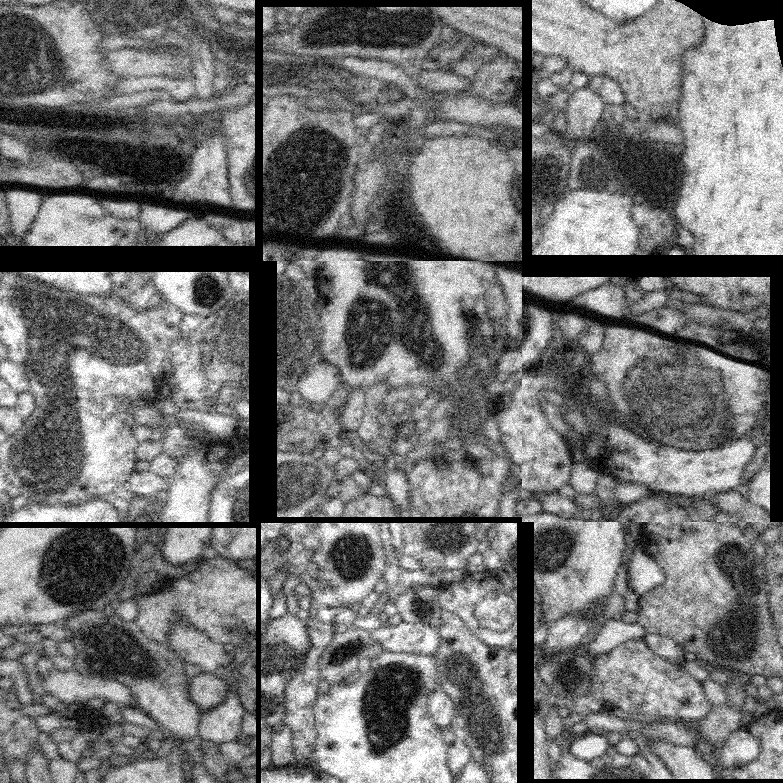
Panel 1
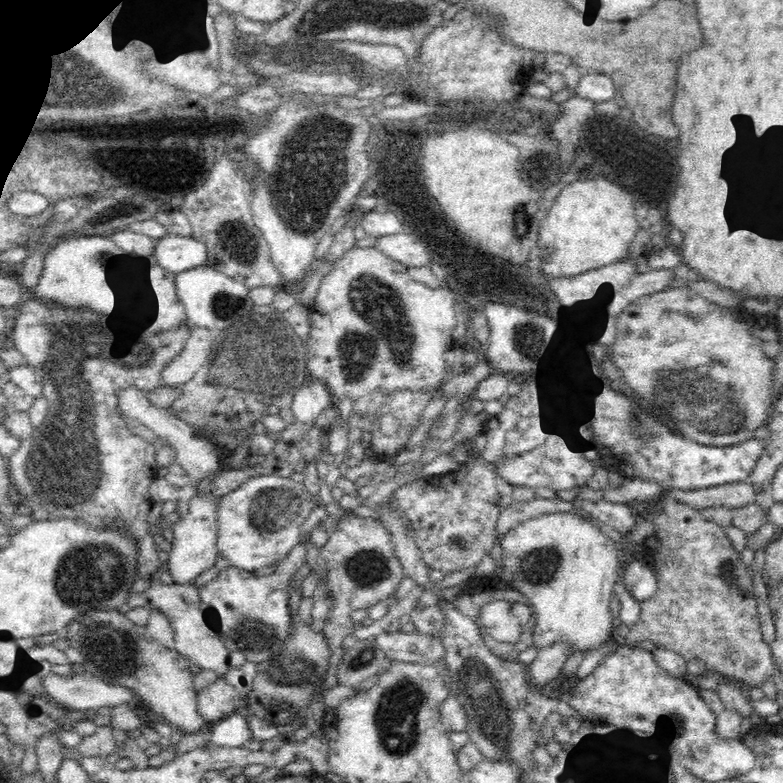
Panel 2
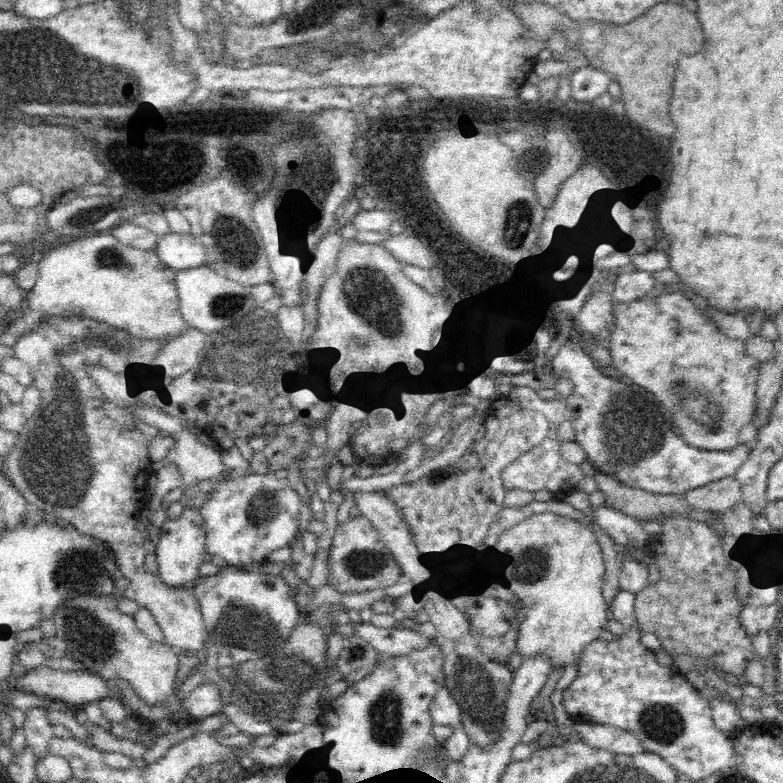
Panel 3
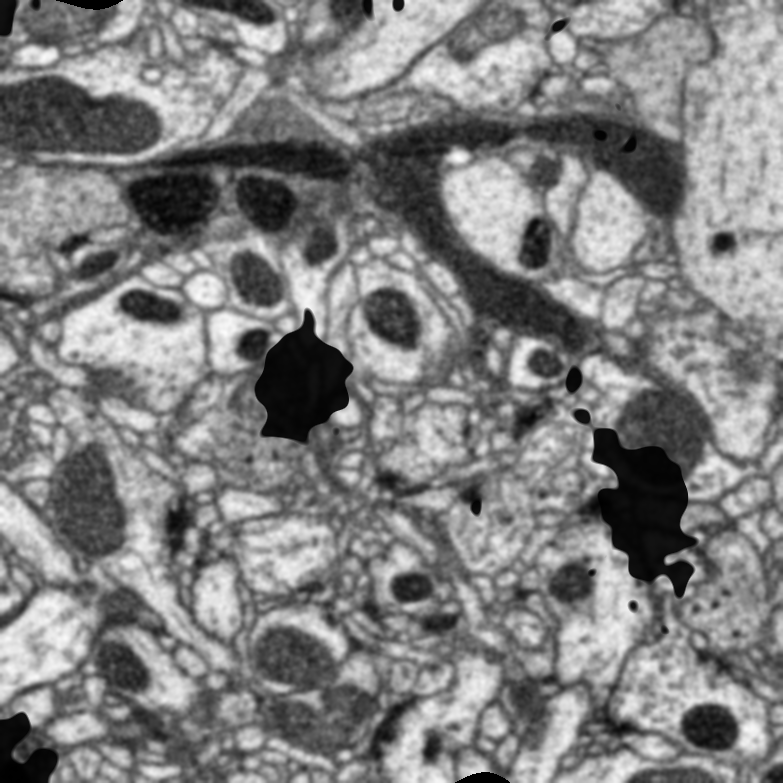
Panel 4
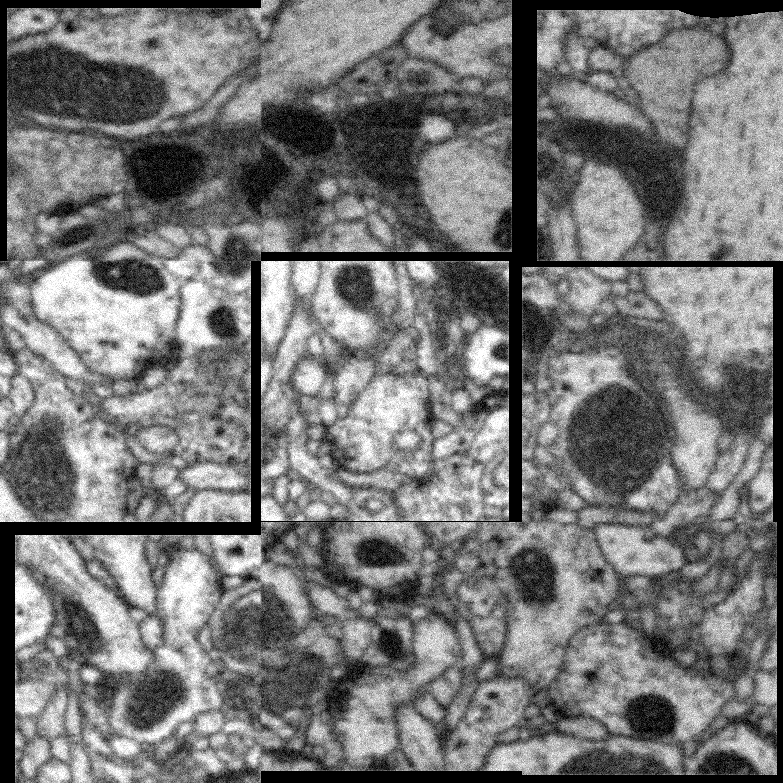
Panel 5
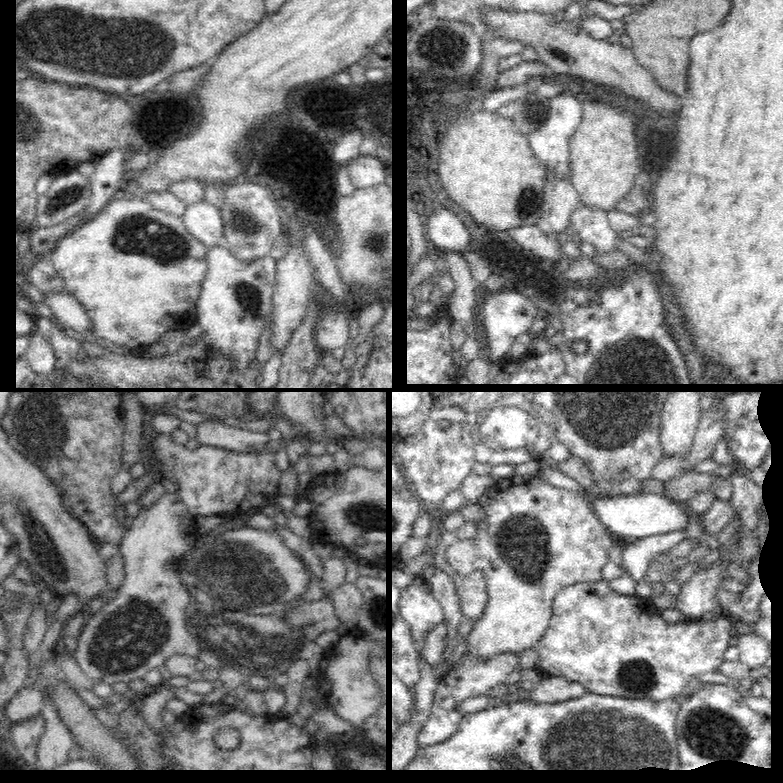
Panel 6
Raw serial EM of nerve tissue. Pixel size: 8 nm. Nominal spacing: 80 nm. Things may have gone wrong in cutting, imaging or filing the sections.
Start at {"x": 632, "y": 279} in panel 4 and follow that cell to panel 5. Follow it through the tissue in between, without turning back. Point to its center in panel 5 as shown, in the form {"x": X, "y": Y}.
{"x": 587, "y": 291}

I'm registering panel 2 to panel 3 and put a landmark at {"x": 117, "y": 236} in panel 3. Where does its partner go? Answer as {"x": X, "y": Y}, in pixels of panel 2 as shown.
{"x": 122, "y": 243}

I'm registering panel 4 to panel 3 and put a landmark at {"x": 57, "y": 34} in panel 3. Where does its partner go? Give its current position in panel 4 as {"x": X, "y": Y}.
{"x": 63, "y": 79}

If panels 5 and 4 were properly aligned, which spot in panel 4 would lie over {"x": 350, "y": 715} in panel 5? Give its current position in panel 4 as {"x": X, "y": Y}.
{"x": 402, "y": 752}

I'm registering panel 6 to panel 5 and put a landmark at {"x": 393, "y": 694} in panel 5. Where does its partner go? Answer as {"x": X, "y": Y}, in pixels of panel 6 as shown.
{"x": 381, "y": 658}

